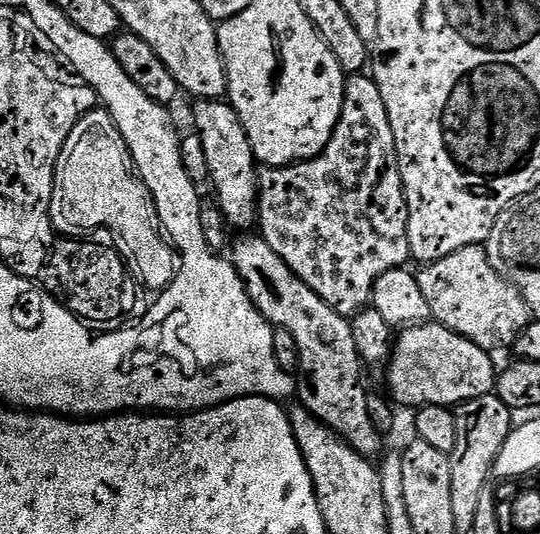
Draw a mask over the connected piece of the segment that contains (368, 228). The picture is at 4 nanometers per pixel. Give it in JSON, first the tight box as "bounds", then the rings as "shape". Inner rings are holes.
{"bounds":[257,75,412,318],"shape":[[[351,75],[346,78],[343,86],[343,106],[341,107],[341,119],[337,123],[337,127],[333,131],[333,135],[329,139],[329,143],[323,150],[316,155],[316,157],[309,158],[308,161],[297,161],[293,165],[284,165],[282,167],[263,167],[257,173],[259,179],[259,215],[257,218],[257,233],[258,236],[265,239],[265,243],[269,243],[269,247],[273,247],[273,251],[277,251],[277,255],[281,255],[281,259],[285,259],[285,263],[291,268],[293,272],[310,287],[319,298],[325,303],[329,303],[329,307],[333,307],[333,311],[337,311],[337,315],[345,318],[352,318],[360,310],[368,308],[371,304],[371,292],[377,283],[377,279],[385,273],[393,269],[404,268],[412,260],[411,248],[409,247],[409,239],[407,238],[407,196],[403,190],[403,180],[401,179],[401,171],[399,170],[399,160],[397,159],[397,143],[393,139],[393,127],[389,127],[389,111],[385,111],[385,103],[381,99],[381,91],[377,91],[377,83],[369,75]]]}

